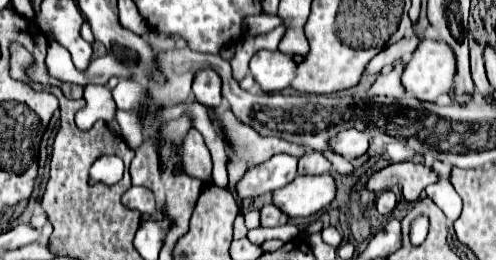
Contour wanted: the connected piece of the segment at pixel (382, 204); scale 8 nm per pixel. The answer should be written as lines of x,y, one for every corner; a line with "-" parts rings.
381,191
379,199
377,199
377,211
381,215
391,215
393,209
397,205
397,199
395,199
395,193
393,191

